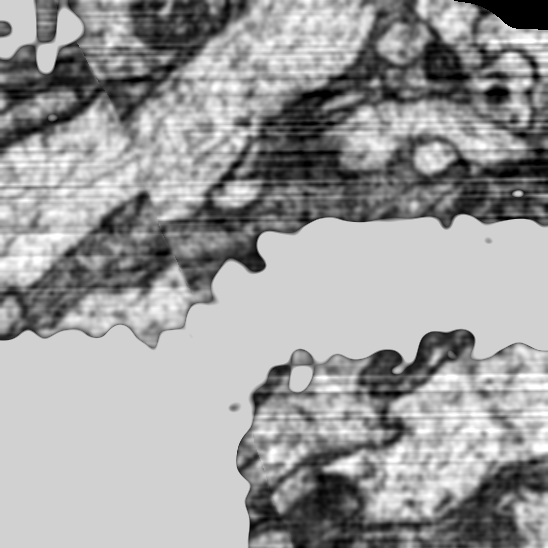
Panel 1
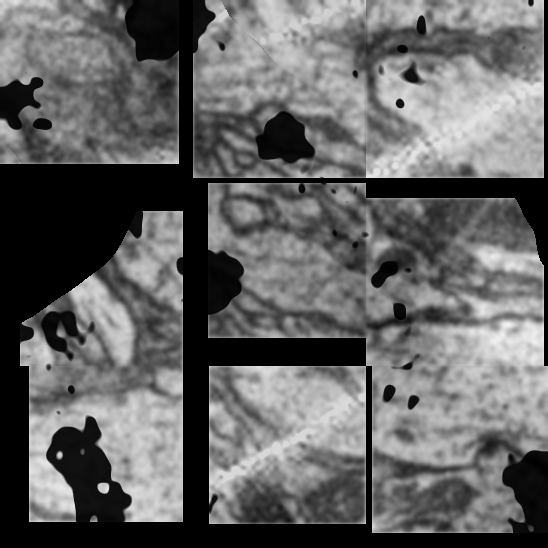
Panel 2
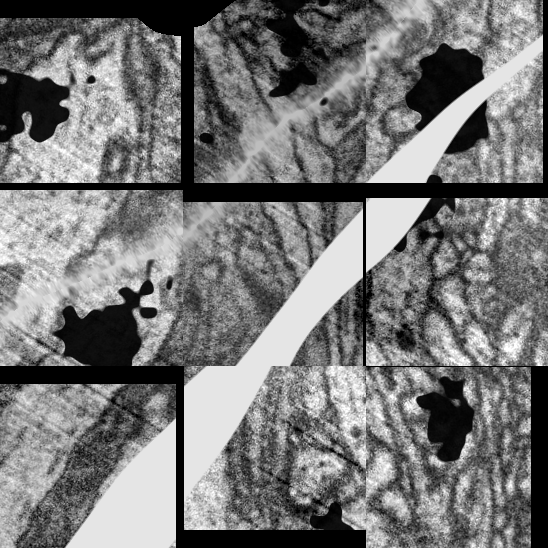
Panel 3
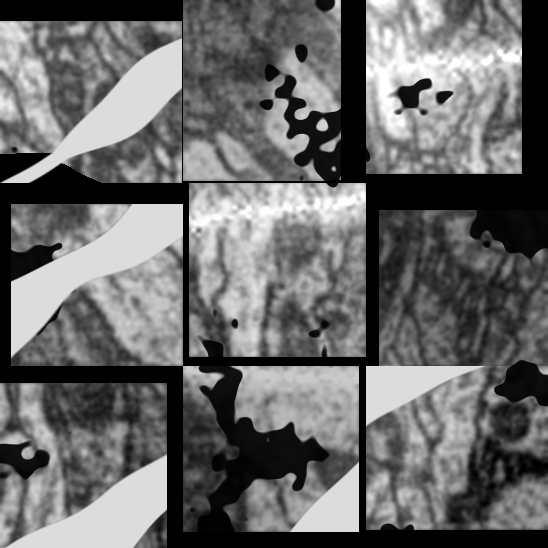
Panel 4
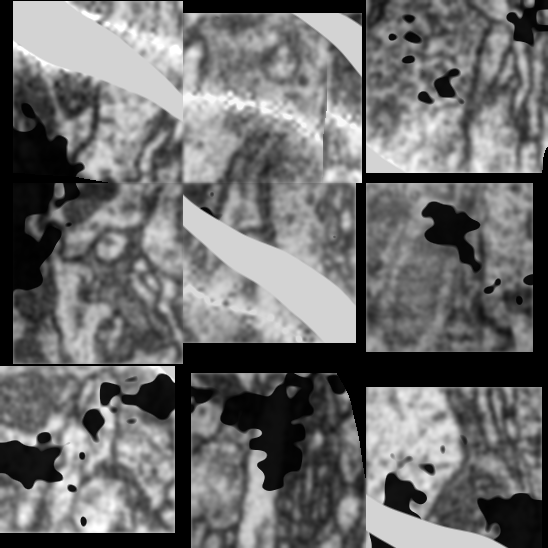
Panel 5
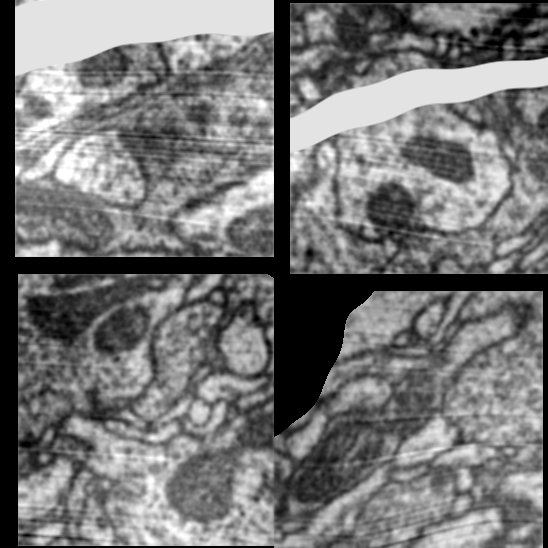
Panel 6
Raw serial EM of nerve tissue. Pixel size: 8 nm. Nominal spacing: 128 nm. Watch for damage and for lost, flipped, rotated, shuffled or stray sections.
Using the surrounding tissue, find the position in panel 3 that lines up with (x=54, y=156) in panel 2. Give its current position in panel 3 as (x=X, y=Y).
(x=379, y=318)

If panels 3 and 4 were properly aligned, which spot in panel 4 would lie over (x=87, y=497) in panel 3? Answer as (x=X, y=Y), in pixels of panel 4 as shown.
(x=306, y=31)

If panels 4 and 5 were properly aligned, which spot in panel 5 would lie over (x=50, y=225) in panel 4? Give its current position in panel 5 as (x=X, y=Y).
(x=269, y=76)

